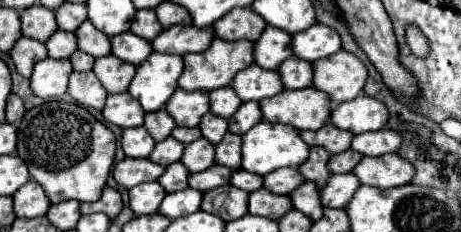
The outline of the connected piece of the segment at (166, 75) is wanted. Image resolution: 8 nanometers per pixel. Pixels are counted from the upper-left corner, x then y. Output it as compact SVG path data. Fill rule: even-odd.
M153 52L143 64L129 86L129 94L139 100L145 112L161 110L171 94L177 90L177 78L183 72L183 58L177 54Z

